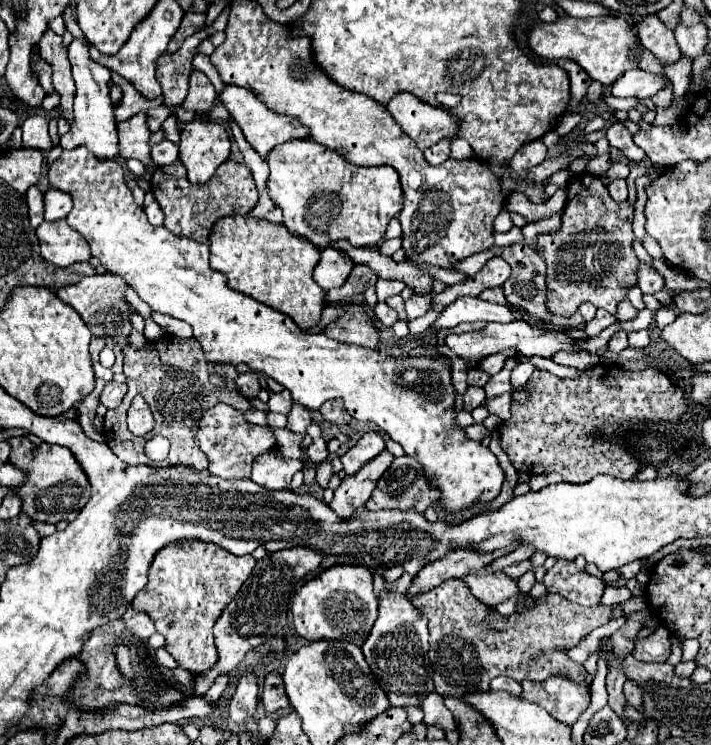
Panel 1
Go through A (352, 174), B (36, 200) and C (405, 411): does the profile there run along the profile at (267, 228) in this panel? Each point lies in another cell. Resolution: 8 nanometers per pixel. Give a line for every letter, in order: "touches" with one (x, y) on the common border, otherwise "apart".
A: touches (301, 236)
B: apart
C: touches (249, 295)

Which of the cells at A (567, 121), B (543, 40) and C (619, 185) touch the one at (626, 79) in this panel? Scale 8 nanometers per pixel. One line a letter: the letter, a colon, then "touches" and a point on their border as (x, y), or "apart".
A: apart
B: touches (622, 73)
C: apart

